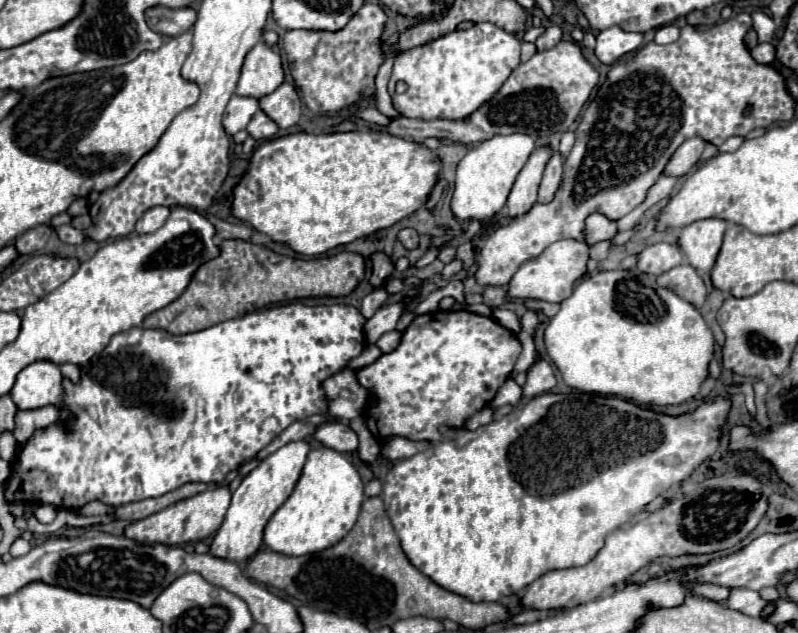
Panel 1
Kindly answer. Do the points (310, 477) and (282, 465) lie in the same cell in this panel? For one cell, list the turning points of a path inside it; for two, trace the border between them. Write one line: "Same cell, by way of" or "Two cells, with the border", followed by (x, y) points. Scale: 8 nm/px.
Two cells, with the border (262, 543), (263, 531), (269, 519), (293, 492), (301, 476), (301, 471), (305, 466), (310, 448)

